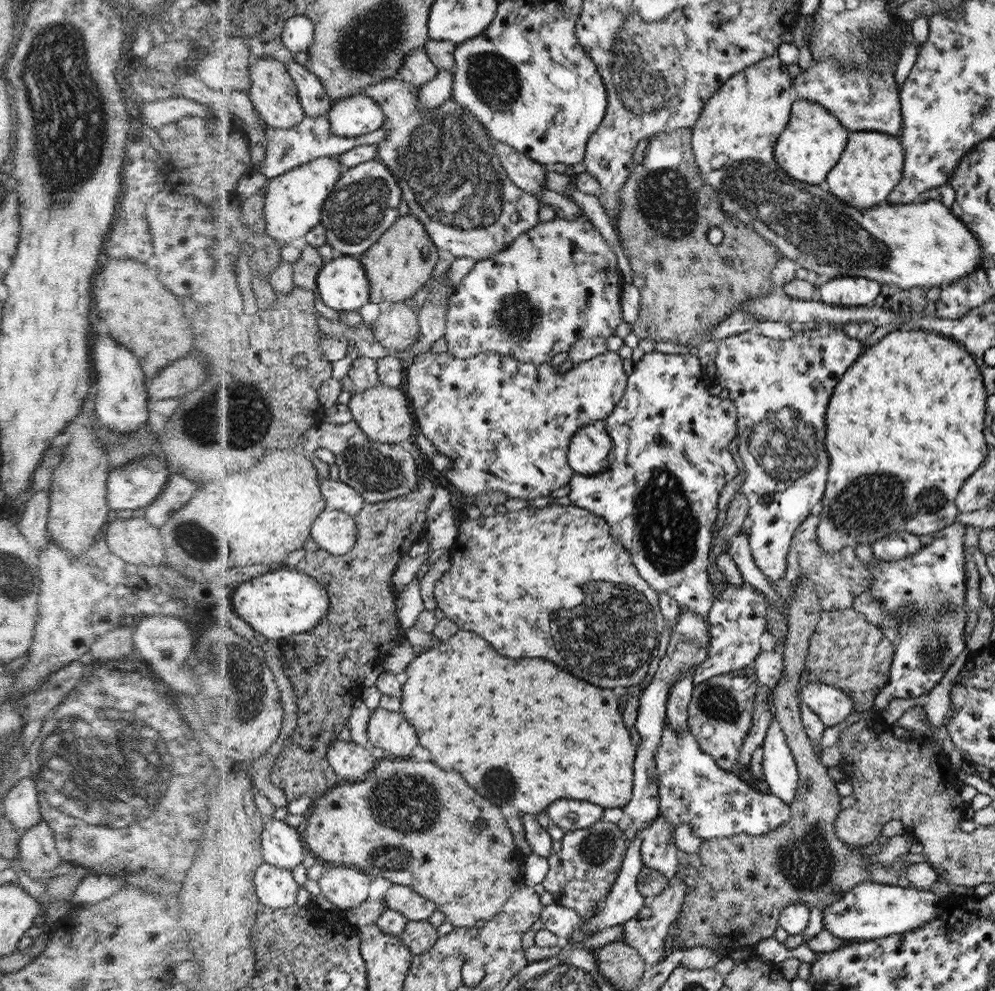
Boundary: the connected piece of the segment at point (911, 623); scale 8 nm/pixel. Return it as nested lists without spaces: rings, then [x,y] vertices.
[[[952,523],[945,529],[934,534],[934,541],[928,545],[921,545],[916,554],[900,560],[886,561],[875,558],[868,566],[875,582],[867,590],[874,598],[881,602],[881,608],[888,611],[893,617],[898,615],[901,618],[899,628],[900,640],[897,644],[897,653],[894,654],[893,681],[885,689],[882,689],[877,696],[877,705],[874,710],[863,713],[853,713],[844,722],[832,727],[826,727],[820,745],[817,750],[831,748],[838,743],[840,732],[847,726],[852,726],[854,722],[866,720],[870,715],[881,714],[886,710],[892,698],[916,698],[924,696],[944,678],[946,669],[957,659],[957,656],[966,648],[967,642],[963,638],[964,626],[966,623],[965,608],[965,581],[968,580],[968,567],[965,562],[965,552],[962,548],[964,542],[964,524]]]

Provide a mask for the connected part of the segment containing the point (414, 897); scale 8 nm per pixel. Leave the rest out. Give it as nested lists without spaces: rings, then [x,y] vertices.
[[[392,884],[384,897],[388,909],[403,912],[411,921],[427,920],[438,910],[437,902],[403,884]]]

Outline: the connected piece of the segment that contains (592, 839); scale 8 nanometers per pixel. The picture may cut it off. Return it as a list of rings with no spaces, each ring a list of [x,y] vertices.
[[[600,821],[596,825],[588,826],[588,828],[565,833],[561,842],[562,846],[560,850],[547,858],[549,869],[544,880],[541,882],[542,886],[552,894],[554,903],[575,910],[581,916],[591,914],[595,910],[595,906],[597,904],[600,906],[608,896],[621,872],[625,852],[628,849],[625,831],[620,829],[617,824]]]

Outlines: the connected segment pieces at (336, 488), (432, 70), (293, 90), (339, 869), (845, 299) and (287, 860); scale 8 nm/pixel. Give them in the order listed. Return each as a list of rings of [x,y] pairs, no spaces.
[[[328,478],[322,479],[321,487],[329,503],[328,508],[343,510],[355,517],[362,512],[366,502],[364,495],[350,484]]]
[[[420,49],[409,54],[401,68],[400,78],[422,88],[438,76],[440,69],[427,49]]]
[[[259,58],[251,66],[253,85],[248,93],[251,95],[261,117],[270,127],[277,129],[291,129],[300,125],[307,117],[305,106],[301,101],[301,94],[293,74],[290,74],[287,63],[274,59]]]
[[[327,866],[323,876],[319,879],[322,893],[340,910],[349,912],[363,903],[366,903],[372,880],[375,877],[366,874],[357,867]]]
[[[830,279],[818,289],[818,300],[837,307],[866,307],[880,296],[881,289],[881,283],[874,279]]]
[[[269,820],[263,832],[266,862],[290,870],[300,866],[308,849],[301,832],[301,827],[288,826],[284,820]]]

